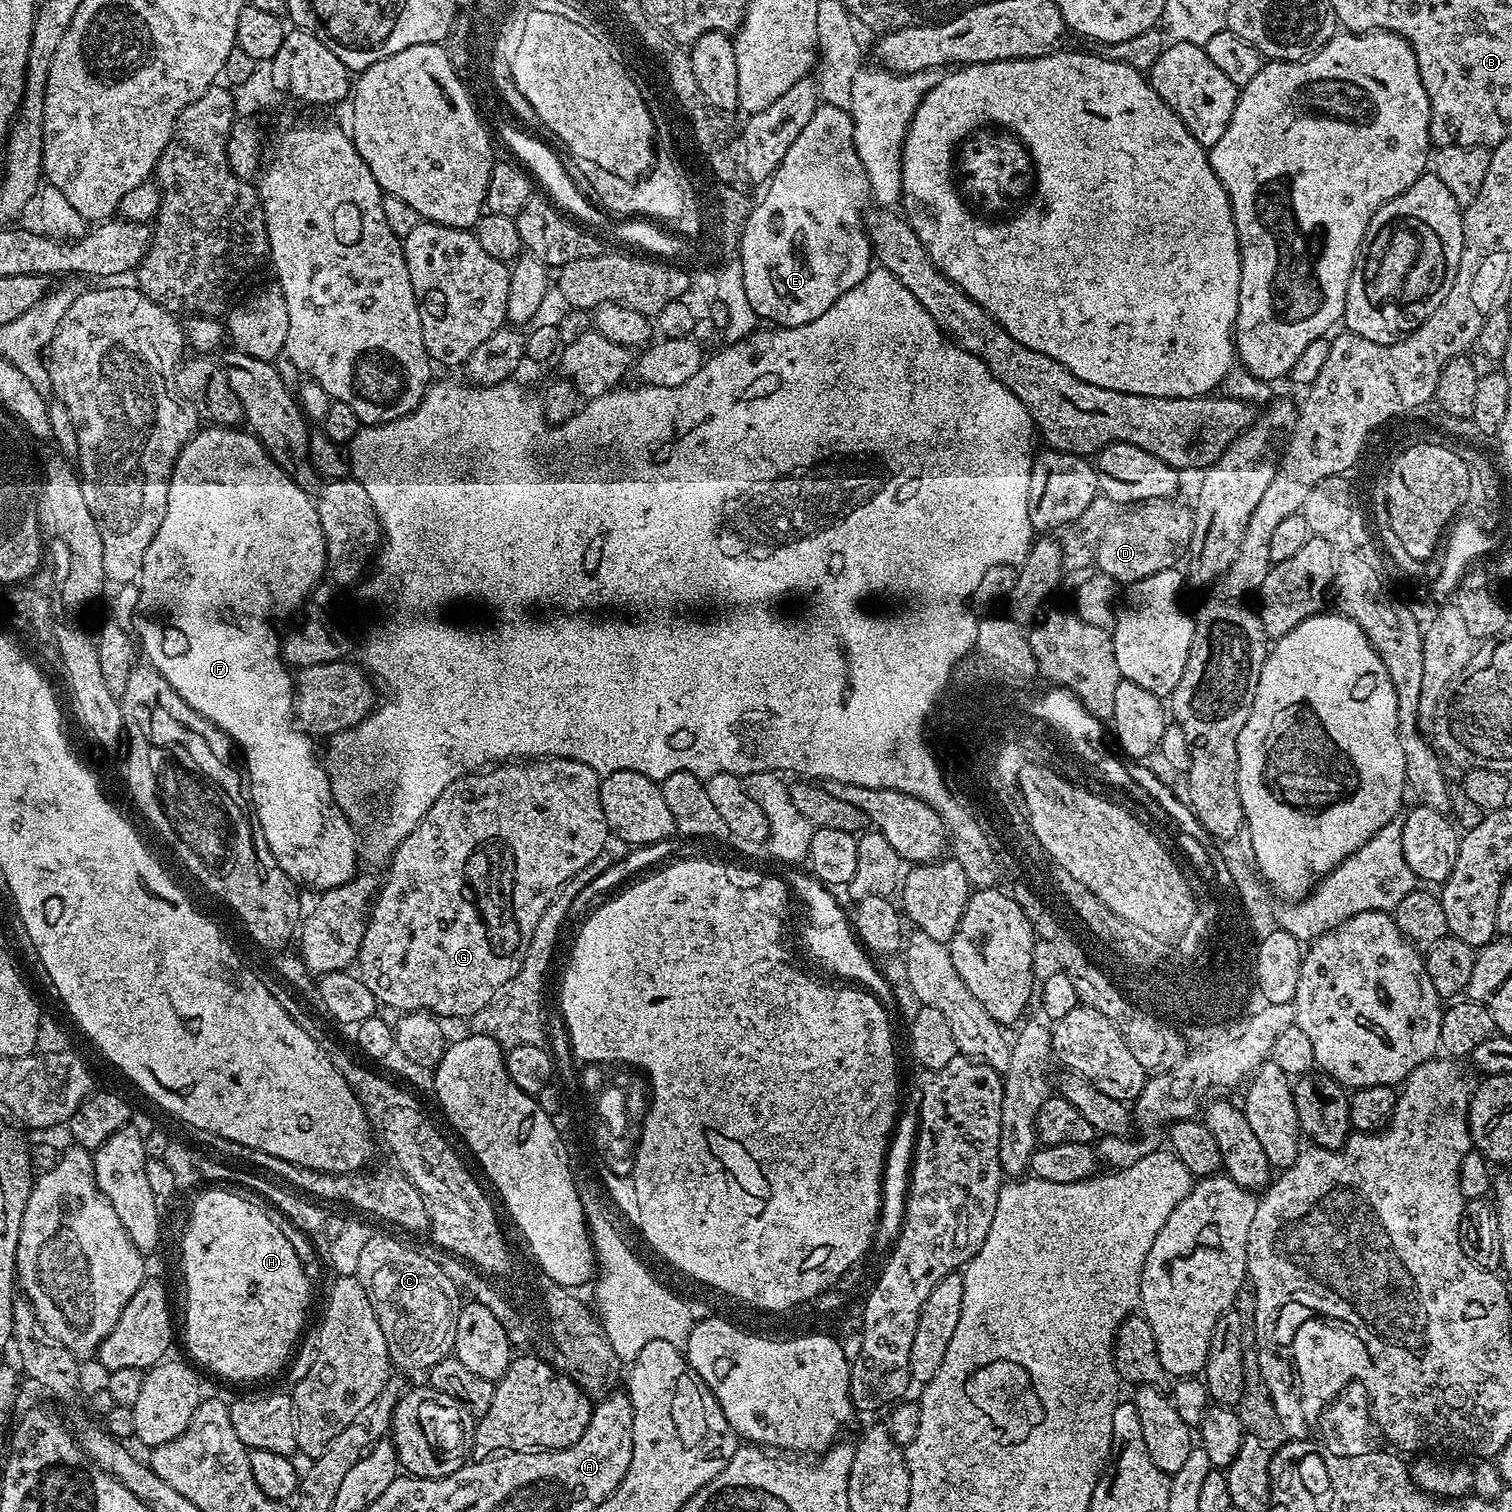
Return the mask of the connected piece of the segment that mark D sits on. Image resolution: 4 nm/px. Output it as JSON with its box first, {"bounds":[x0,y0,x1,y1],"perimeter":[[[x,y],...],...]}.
{"bounds":[1095,500,1192,586],"perimeter":[[[1153,500],[1143,505],[1144,516],[1109,523],[1096,547],[1095,567],[1103,575],[1128,586],[1167,568],[1177,567],[1176,559],[1192,540],[1192,516],[1182,505],[1172,503],[1176,502]]]}

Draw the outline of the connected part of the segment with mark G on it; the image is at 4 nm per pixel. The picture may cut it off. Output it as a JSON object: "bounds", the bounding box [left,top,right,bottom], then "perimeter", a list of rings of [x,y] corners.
{"bounds":[358,756,608,1018],"perimeter":[[[550,756],[547,758],[532,758],[527,762],[501,762],[487,770],[471,772],[469,776],[458,778],[438,794],[434,806],[426,810],[426,814],[406,834],[406,838],[396,847],[387,865],[388,877],[382,880],[374,897],[374,903],[368,913],[366,934],[362,938],[360,955],[358,957],[358,977],[366,984],[376,999],[377,1005],[397,1008],[397,1013],[425,1012],[436,1018],[442,1016],[472,1016],[495,1001],[502,986],[518,974],[522,966],[522,958],[526,958],[526,950],[530,946],[530,938],[534,938],[534,926],[538,926],[538,918],[546,911],[546,906],[563,888],[566,881],[574,878],[582,866],[590,866],[594,858],[598,858],[598,850],[606,843],[608,823],[606,814],[602,814],[600,801],[601,773],[590,770],[577,760],[567,760]]]}

